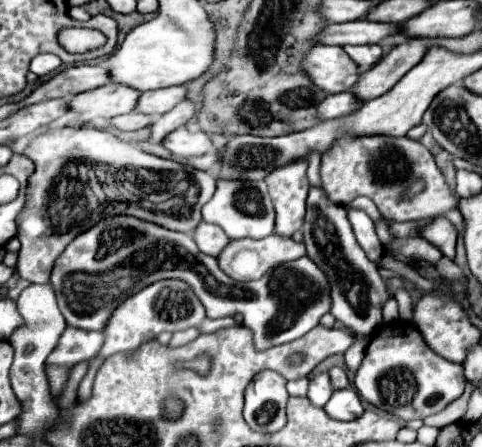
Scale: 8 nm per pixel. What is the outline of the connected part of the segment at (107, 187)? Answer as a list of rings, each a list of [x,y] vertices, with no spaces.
[[[62,127],[46,135],[40,135],[28,143],[28,147],[24,149],[24,155],[34,161],[36,171],[28,179],[26,207],[18,215],[18,227],[20,227],[18,239],[22,247],[18,251],[16,267],[20,277],[30,283],[48,283],[54,259],[66,249],[66,245],[76,235],[92,227],[104,215],[126,213],[126,215],[152,221],[172,231],[192,233],[196,225],[202,221],[202,215],[200,215],[202,205],[208,199],[212,199],[216,189],[216,179],[206,171],[194,169],[174,159],[162,159],[150,153],[144,153],[132,143],[124,143],[116,139],[108,131],[98,131],[90,127],[82,127],[82,129]]]

